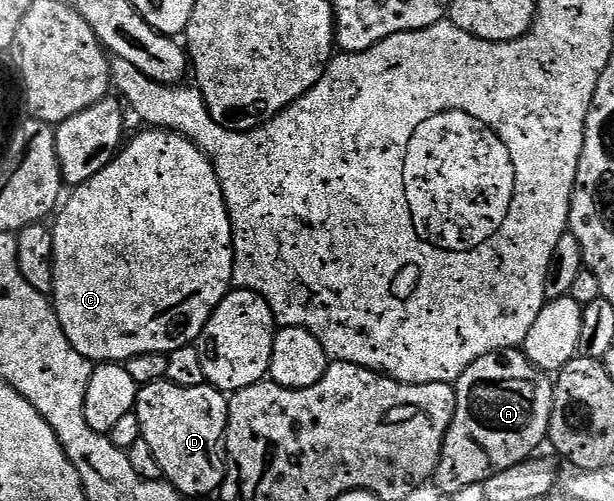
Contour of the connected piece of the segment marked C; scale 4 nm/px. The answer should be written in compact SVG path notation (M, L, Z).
M150 128L149 130L142 131L146 132L132 137L131 140L129 137L123 143L118 155L114 157L111 164L104 166L104 170L100 170L100 174L92 174L92 178L88 178L88 182L77 185L71 191L74 193L71 196L69 193L65 197L64 203L57 209L56 215L52 220L52 231L54 233L54 241L52 242L52 250L54 251L54 291L52 293L52 303L54 305L54 313L58 316L58 324L64 330L68 342L72 342L74 349L80 354L84 354L84 358L88 358L91 362L125 362L140 354L156 354L157 352L169 354L172 350L180 350L184 346L194 344L204 330L208 318L216 310L216 306L220 306L220 302L224 299L226 293L231 291L234 282L234 235L232 234L232 222L228 218L224 194L220 190L220 182L214 173L213 164L210 163L208 157L191 140L184 138L178 132L168 132L165 128Z

